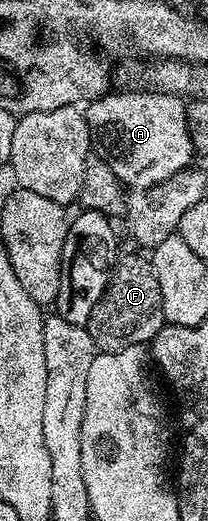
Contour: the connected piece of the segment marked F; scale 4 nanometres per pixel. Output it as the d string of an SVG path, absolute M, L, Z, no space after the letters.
M128 258L115 267L108 283L104 299L96 305L86 327L94 340L97 351L116 354L131 346L151 343L164 325L162 288L158 286L158 276L151 261L144 258Z

